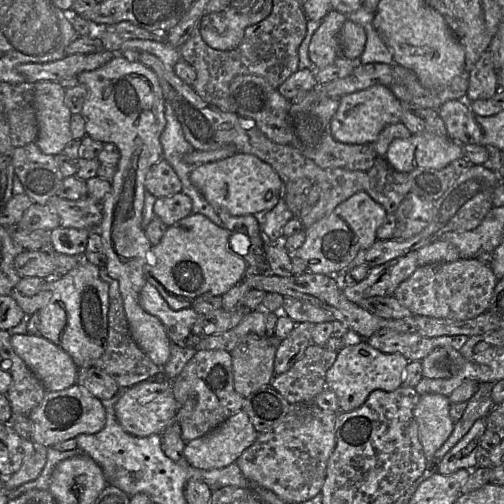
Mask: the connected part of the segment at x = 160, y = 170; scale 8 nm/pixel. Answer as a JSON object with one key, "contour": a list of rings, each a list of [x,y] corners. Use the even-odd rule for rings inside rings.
{"contour":[[[161,159],[149,170],[145,188],[153,196],[160,198],[181,192],[182,183],[172,166],[166,160]]]}

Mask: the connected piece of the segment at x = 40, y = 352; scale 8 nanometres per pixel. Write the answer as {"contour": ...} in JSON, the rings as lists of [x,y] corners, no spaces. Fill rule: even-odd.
{"contour":[[[12,335],[11,346],[47,392],[61,391],[76,384],[78,367],[73,359],[41,335]]]}

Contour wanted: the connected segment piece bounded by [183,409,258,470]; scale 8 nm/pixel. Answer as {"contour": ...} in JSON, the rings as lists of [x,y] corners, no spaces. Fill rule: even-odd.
{"contour":[[[241,409],[215,430],[186,442],[183,453],[195,468],[223,468],[235,463],[244,450],[253,445],[257,436],[251,420]]]}

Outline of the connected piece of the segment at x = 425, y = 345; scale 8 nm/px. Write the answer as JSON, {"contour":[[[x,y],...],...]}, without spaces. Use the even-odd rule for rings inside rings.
{"contour":[[[394,331],[372,335],[367,342],[383,353],[401,353],[409,361],[421,361],[437,347],[431,338]]]}

